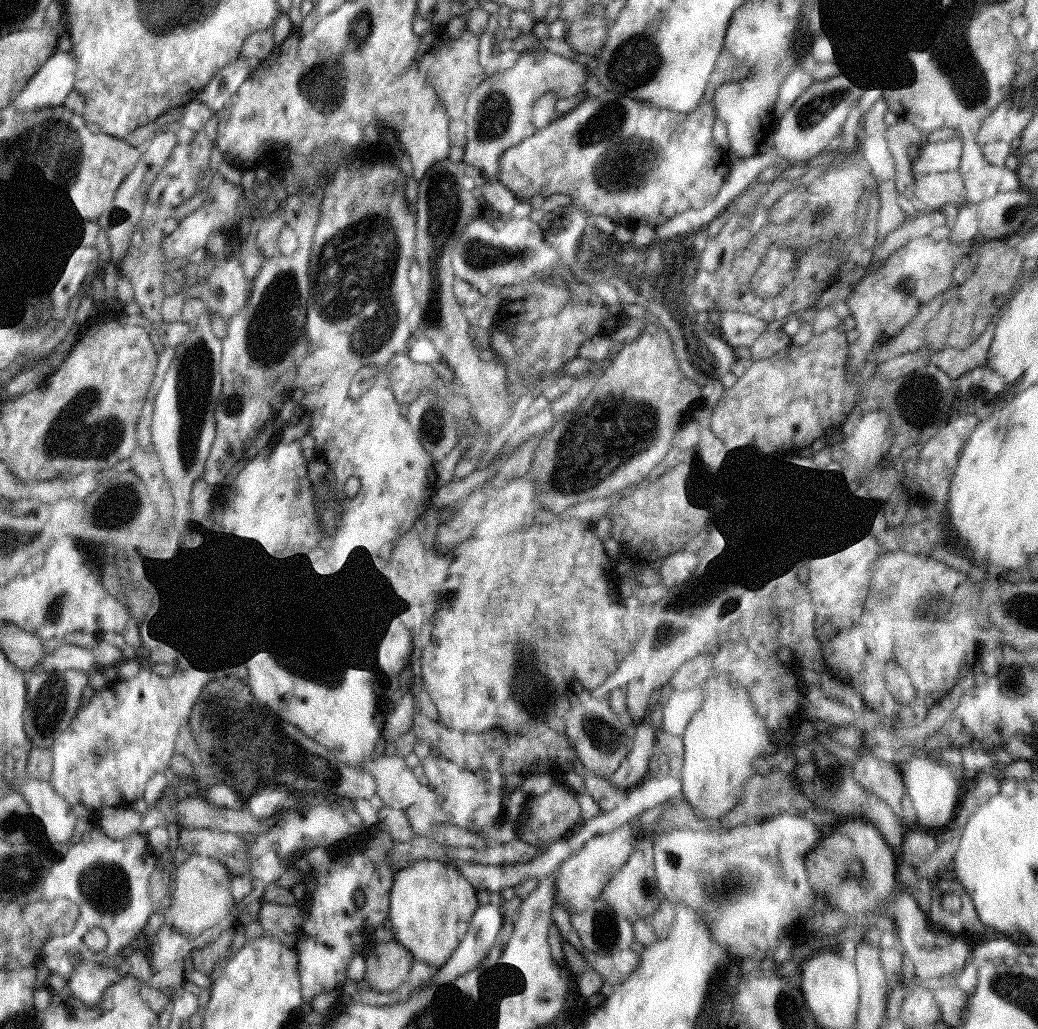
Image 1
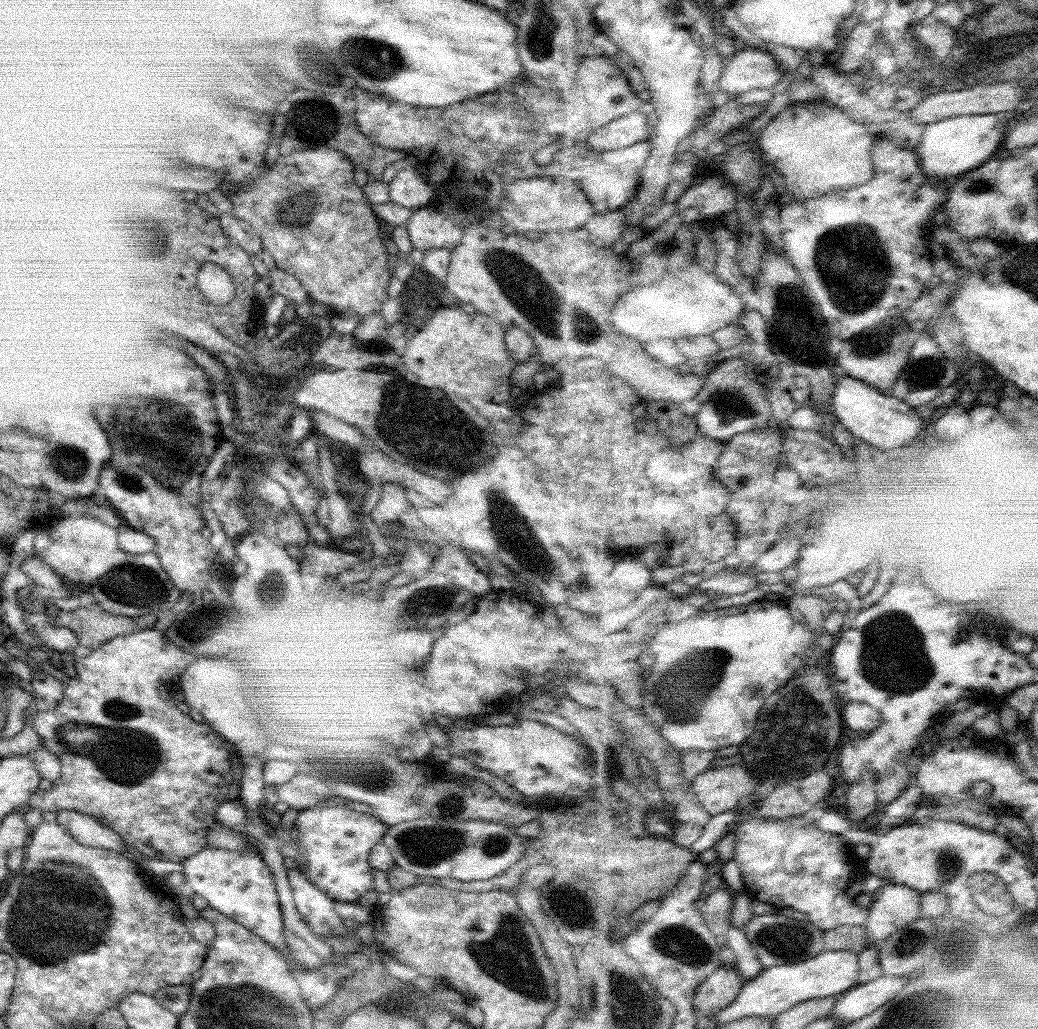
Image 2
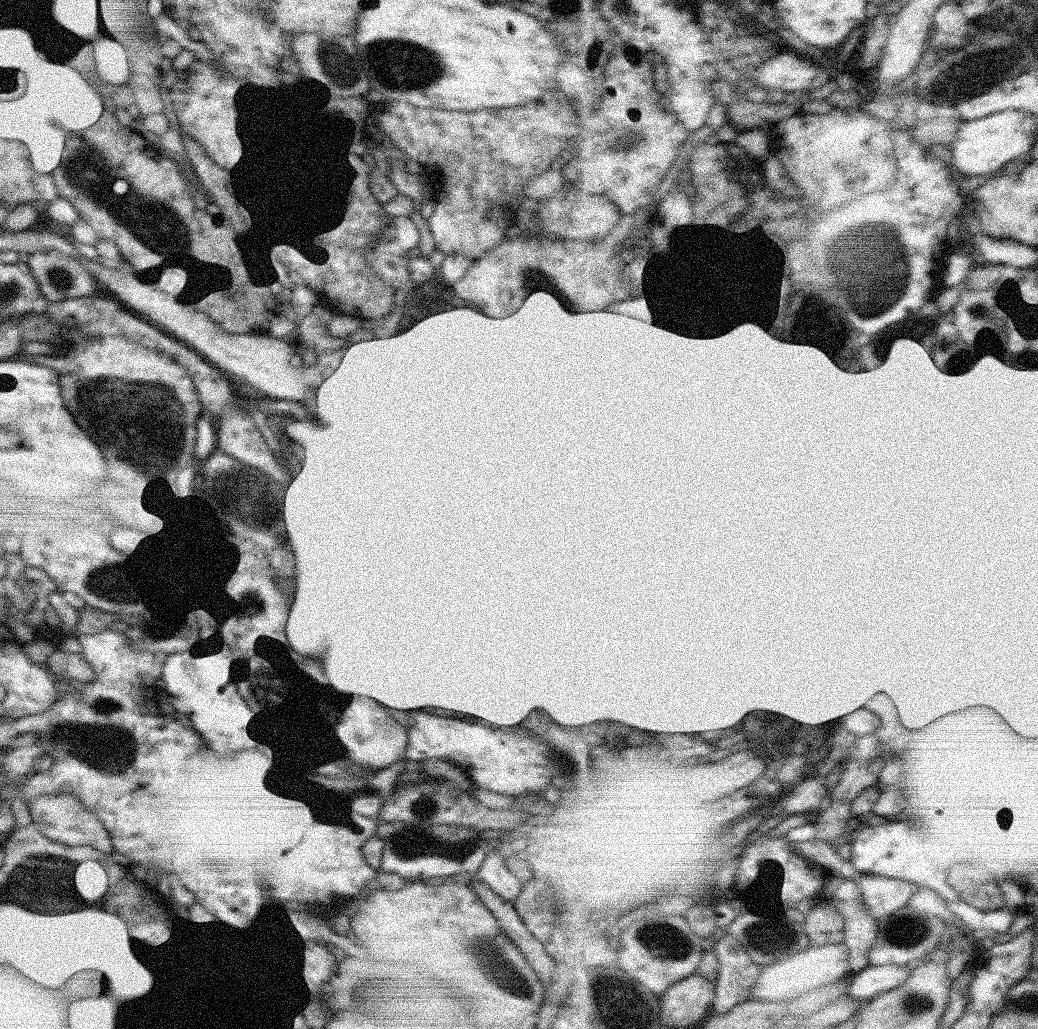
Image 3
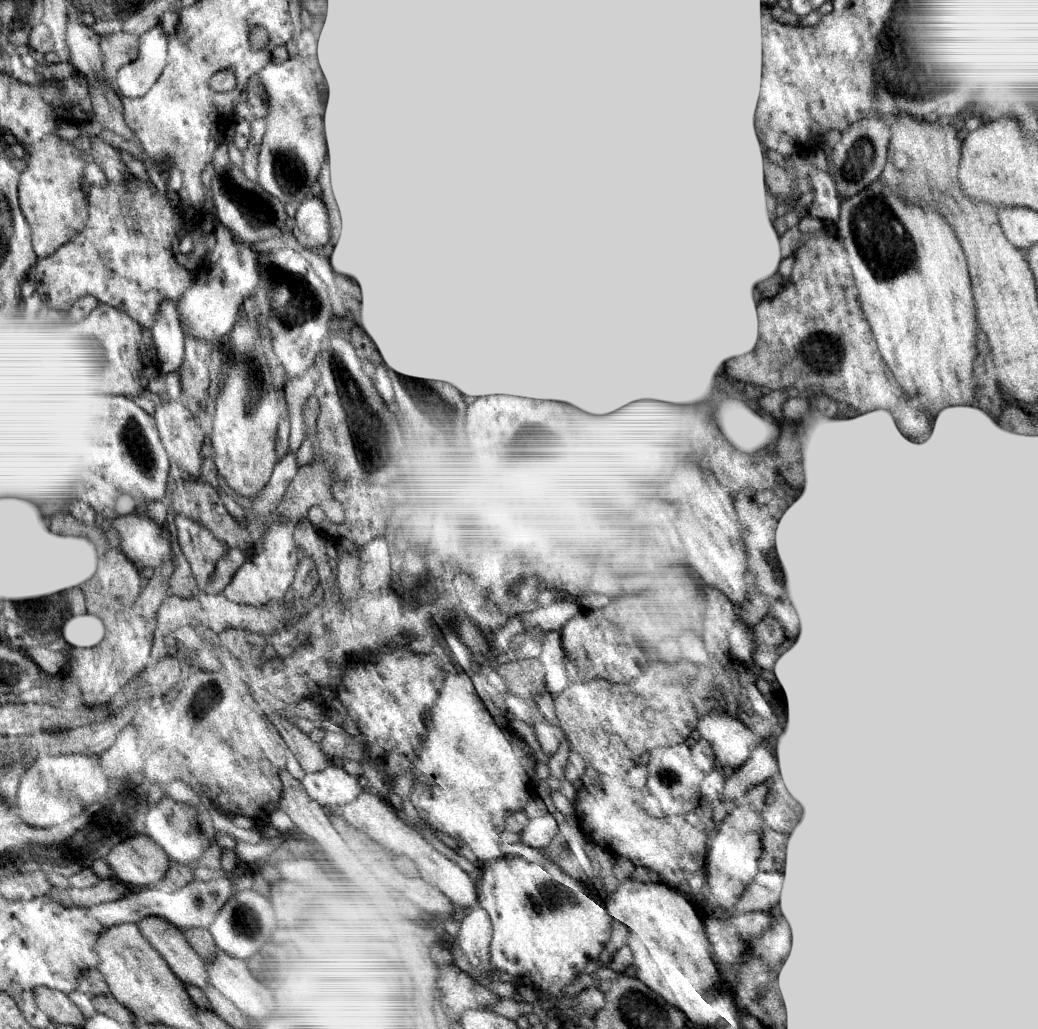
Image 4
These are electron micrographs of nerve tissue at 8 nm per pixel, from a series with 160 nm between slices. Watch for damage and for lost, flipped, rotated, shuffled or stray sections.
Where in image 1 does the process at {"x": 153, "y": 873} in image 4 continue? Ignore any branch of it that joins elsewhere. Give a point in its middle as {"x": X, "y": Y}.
{"x": 23, "y": 653}

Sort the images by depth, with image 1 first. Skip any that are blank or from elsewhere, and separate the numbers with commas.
1, 2, 3, 4

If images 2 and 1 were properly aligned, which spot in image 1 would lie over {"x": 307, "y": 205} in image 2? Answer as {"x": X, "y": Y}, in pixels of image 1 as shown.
{"x": 831, "y": 379}

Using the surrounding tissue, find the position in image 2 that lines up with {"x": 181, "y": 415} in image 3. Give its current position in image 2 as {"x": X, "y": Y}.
{"x": 199, "y": 419}

